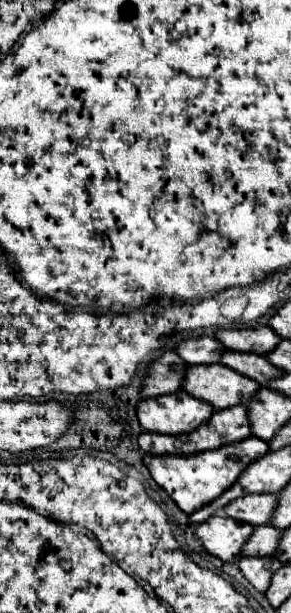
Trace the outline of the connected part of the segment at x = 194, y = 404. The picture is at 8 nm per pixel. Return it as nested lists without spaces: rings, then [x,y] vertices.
[[[186,391],[142,399],[138,405],[138,421],[146,431],[180,435],[198,429],[214,413],[206,401],[190,397]]]

